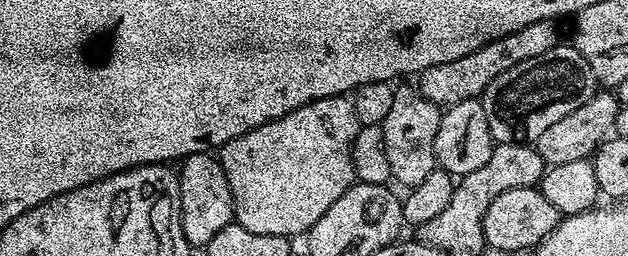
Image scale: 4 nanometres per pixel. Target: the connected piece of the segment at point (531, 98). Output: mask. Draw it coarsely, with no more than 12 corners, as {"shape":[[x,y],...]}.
{"shape":[[561,42],[479,99],[497,144],[536,142],[599,85]]}

